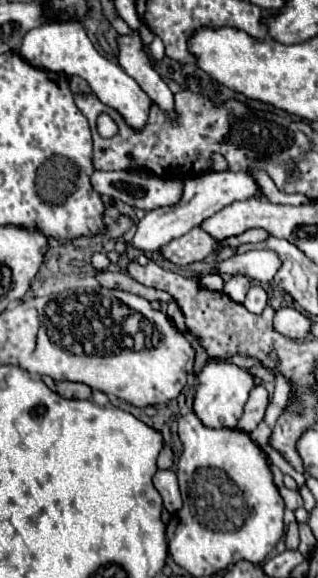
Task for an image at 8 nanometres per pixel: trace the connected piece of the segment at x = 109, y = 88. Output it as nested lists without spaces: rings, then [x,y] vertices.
[[[72,19],[72,21],[54,21],[54,23],[46,23],[42,27],[36,27],[36,29],[28,31],[18,53],[32,67],[48,69],[48,71],[54,71],[54,73],[66,73],[70,77],[78,75],[78,77],[86,79],[88,85],[92,87],[92,93],[96,93],[96,97],[102,103],[116,109],[128,121],[130,127],[142,129],[146,125],[148,109],[152,105],[152,99],[140,89],[140,85],[136,85],[136,81],[132,77],[128,77],[124,73],[122,67],[118,67],[116,63],[110,63],[106,57],[102,57],[94,49],[94,45],[86,37],[80,21],[76,21],[76,19]]]

